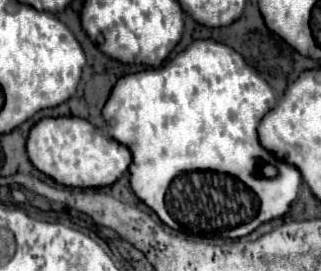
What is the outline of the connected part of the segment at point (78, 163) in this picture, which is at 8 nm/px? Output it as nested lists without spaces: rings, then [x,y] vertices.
[[[46,117],[28,133],[28,157],[36,169],[66,187],[104,187],[112,185],[130,165],[130,151],[118,141],[104,137],[82,117]]]

